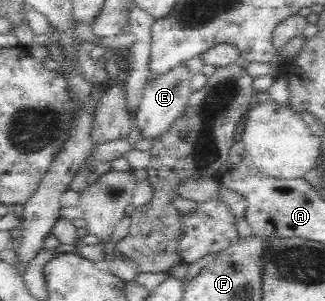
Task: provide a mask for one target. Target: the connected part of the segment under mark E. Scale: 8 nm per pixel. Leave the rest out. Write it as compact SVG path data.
M196 56L147 78L138 109L135 111L136 126L140 128L144 137L158 139L158 135L176 121L182 110L187 107L188 98L193 92L191 88L192 76L202 73L203 66L201 58Z

